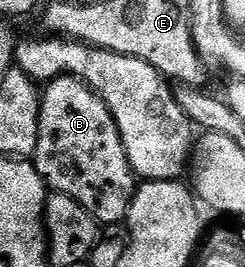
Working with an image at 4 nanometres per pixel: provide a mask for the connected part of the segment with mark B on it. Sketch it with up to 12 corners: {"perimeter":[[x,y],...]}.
{"perimeter":[[79,78],[43,86],[34,164],[101,226],[138,176],[107,103]]}

